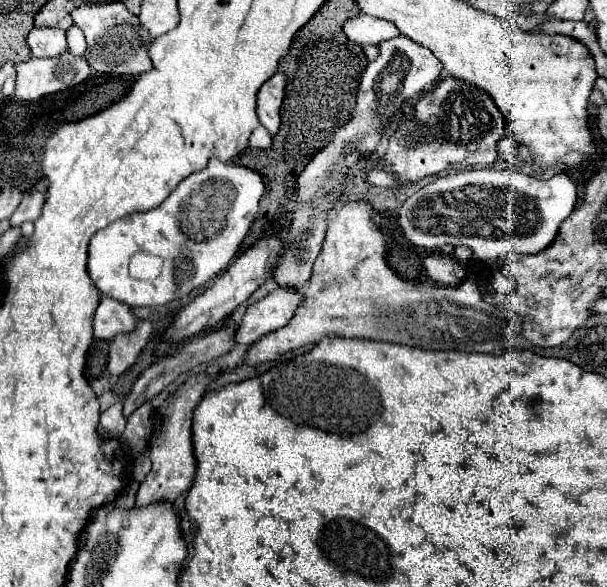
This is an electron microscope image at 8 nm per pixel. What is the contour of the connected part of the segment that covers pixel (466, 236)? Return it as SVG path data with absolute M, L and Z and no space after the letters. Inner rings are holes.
M466 170L450 176L442 176L432 184L412 194L400 208L400 226L406 238L422 248L442 248L444 244L468 246L476 260L494 264L506 254L536 254L542 252L558 234L558 226L574 210L578 190L576 184L564 174L556 174L550 180L538 180L514 170Z

